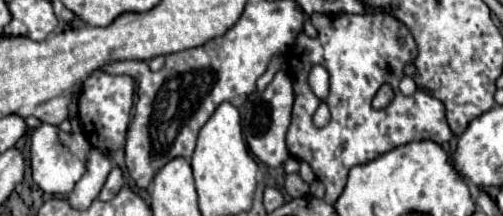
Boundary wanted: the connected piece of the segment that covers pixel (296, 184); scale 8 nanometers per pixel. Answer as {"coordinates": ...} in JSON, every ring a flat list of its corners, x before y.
{"coordinates":[[286,175,286,181,284,181,284,189,290,197,304,197,304,195,310,195,310,187,308,183,298,175]]}

